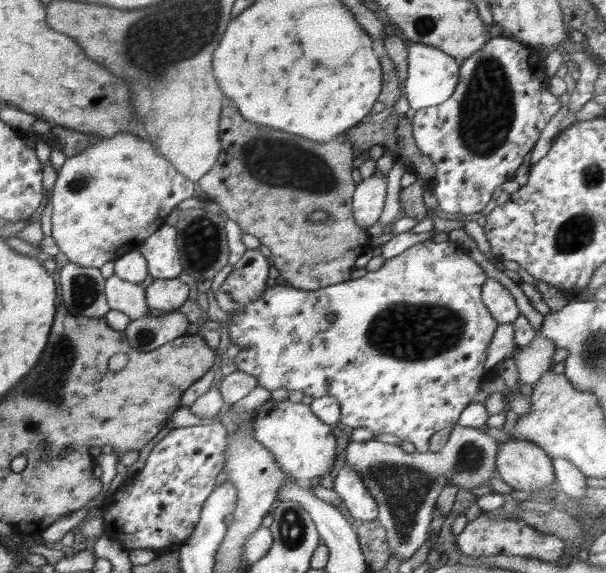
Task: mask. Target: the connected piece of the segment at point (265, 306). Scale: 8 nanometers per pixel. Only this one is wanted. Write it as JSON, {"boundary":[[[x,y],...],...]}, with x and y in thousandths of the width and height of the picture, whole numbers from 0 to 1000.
{"boundary":[[[695,414],[686,428],[653,449],[637,452],[622,473],[611,473],[591,487],[571,489],[521,508],[457,496],[439,504],[419,529],[378,551],[378,592],[396,606],[386,630],[394,647],[416,654],[426,670],[446,682],[460,677],[475,682],[495,681],[502,684],[507,700],[541,688],[561,702],[561,738],[583,747],[602,745],[614,752],[617,761],[650,759],[660,764],[660,770],[680,773],[686,789],[700,791],[706,787],[710,763],[733,745],[751,742],[762,716],[779,700],[795,693],[795,668],[810,663],[812,651],[800,647],[802,625],[805,604],[823,565],[795,525],[794,508],[802,483],[795,466],[769,442],[766,428],[741,419],[734,424],[716,424],[706,415]]]}

